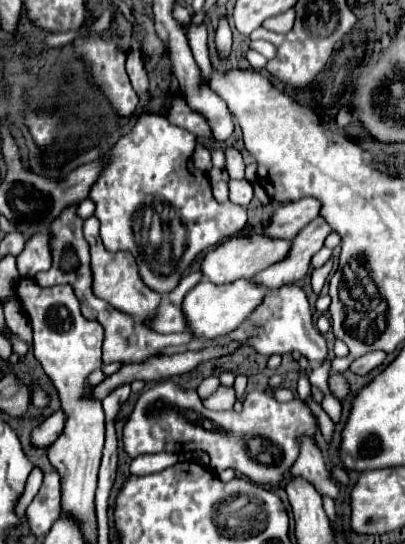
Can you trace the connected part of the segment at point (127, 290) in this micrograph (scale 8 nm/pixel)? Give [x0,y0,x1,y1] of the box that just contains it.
[83,217,161,323]

